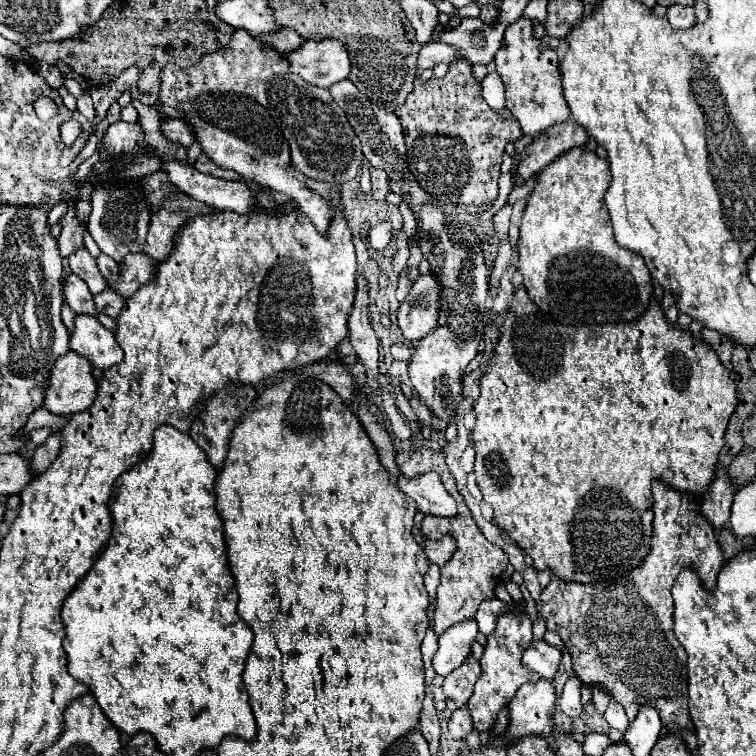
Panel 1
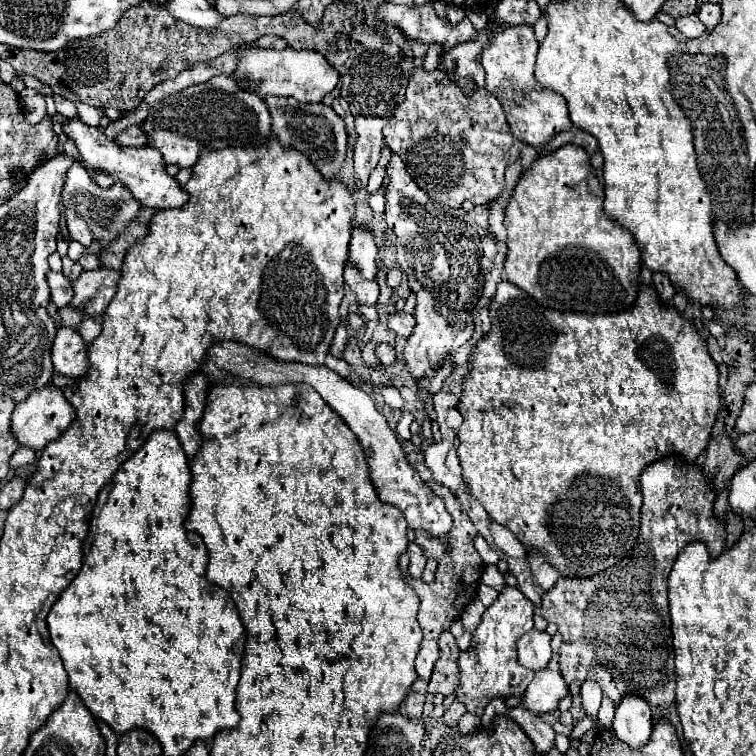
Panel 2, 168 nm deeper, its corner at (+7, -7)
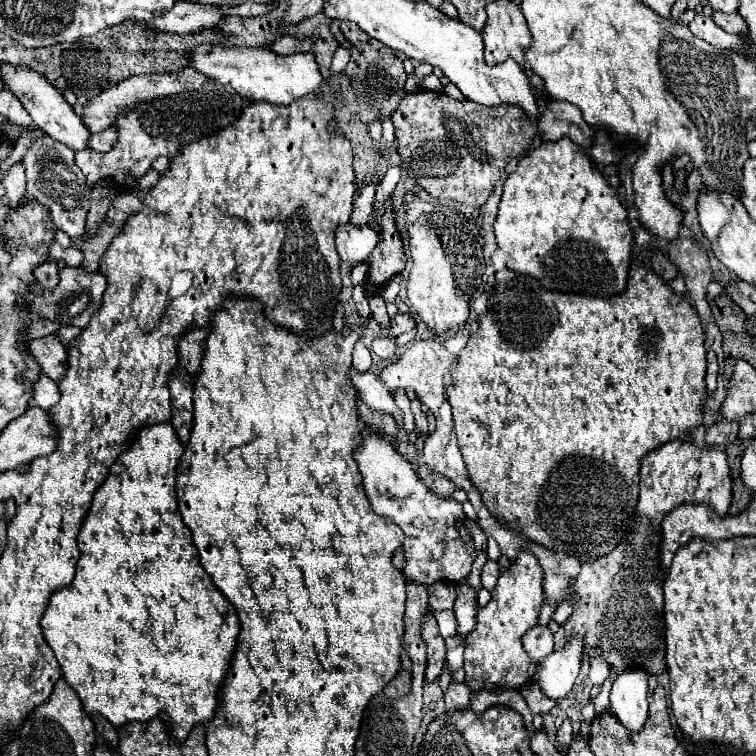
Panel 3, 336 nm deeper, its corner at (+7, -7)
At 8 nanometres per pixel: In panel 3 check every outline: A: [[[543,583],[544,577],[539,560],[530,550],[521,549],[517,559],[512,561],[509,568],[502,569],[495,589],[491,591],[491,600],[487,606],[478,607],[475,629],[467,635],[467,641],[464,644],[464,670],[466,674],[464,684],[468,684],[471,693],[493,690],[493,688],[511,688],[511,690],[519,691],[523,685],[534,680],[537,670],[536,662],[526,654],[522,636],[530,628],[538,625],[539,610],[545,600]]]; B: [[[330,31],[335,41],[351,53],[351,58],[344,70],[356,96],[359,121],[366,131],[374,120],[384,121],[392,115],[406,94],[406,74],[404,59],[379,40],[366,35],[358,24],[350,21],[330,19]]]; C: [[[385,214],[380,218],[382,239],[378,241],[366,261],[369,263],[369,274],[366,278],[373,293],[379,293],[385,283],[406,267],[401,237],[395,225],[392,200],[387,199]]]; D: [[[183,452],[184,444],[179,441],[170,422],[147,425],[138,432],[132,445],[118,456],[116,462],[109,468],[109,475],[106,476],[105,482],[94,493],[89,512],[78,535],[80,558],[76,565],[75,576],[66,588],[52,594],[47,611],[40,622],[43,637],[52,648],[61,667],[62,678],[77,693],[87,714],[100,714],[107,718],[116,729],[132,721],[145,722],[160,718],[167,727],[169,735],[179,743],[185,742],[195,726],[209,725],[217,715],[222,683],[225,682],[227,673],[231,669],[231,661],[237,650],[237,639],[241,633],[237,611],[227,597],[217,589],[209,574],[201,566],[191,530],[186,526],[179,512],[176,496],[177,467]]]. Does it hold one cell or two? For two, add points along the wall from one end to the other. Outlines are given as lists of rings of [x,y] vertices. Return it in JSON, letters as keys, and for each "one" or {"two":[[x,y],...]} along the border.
{"A":"one","B":"one","C":"one","D":"one"}

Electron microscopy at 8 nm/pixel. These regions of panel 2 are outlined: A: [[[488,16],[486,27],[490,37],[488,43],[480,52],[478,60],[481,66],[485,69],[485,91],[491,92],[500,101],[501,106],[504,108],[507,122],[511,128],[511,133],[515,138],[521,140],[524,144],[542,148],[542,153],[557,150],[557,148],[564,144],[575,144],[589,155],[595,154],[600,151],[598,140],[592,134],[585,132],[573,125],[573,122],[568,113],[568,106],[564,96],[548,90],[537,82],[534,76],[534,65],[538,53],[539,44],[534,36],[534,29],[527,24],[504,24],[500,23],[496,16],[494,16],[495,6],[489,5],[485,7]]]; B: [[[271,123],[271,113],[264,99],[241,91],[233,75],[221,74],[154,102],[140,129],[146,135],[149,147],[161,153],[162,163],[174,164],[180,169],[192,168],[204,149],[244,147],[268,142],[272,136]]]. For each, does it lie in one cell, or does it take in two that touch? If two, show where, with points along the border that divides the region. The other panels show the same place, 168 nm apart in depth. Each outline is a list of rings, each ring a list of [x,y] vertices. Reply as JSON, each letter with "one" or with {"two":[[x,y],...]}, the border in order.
{"A":{"two":[[573,125],[557,133],[541,147]]},"B":"one"}

